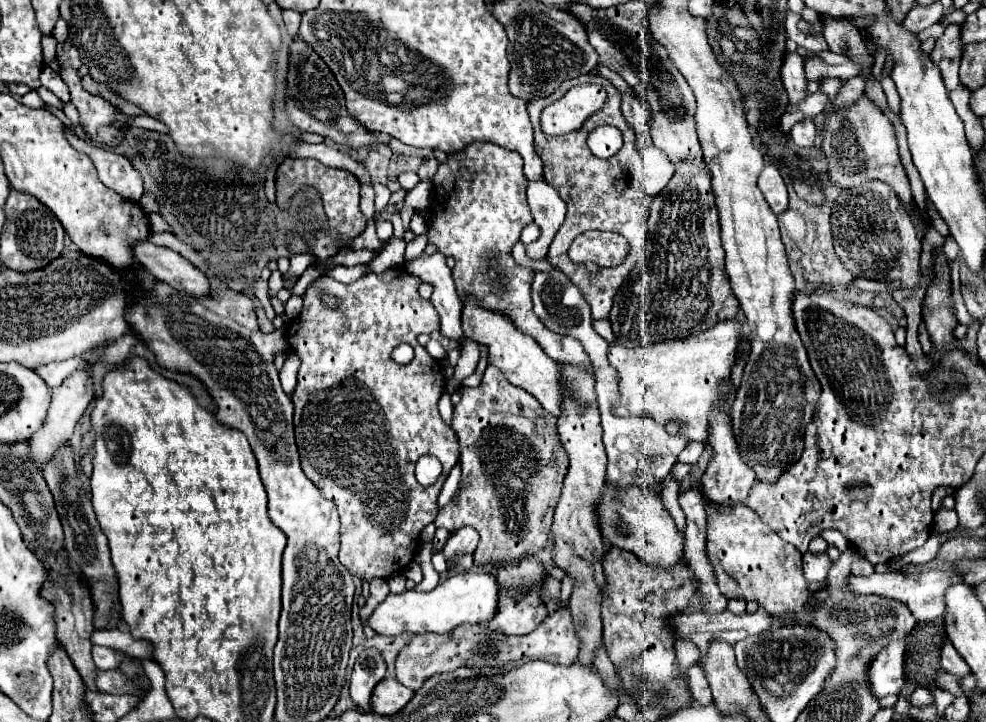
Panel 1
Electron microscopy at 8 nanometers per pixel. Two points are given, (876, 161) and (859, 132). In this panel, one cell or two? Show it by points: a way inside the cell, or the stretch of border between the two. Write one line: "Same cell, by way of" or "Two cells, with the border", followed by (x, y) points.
Same cell, by way of (871, 148)

